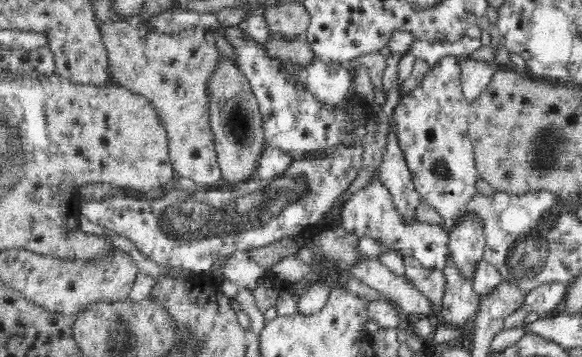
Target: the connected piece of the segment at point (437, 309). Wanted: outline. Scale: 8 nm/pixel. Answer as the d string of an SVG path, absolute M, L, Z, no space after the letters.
M404 254L402 258L407 281L428 300L429 306L432 306L432 312L441 317L446 284L444 270L424 268L413 255Z

